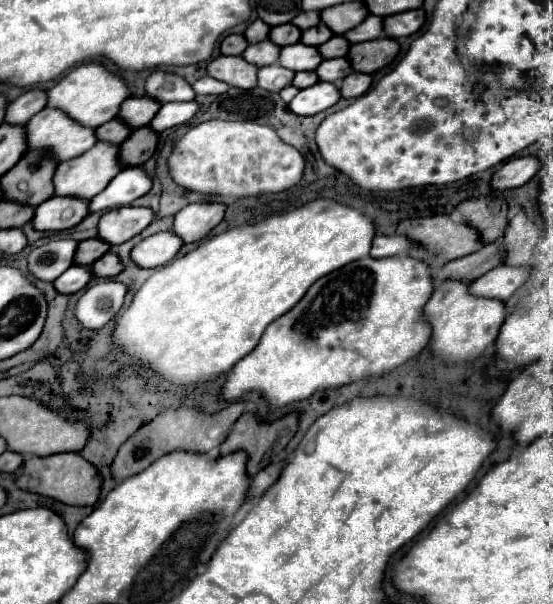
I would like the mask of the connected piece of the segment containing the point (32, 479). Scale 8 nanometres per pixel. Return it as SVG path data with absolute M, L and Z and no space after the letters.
M53 454L53 456L27 456L23 462L23 474L17 478L21 490L37 492L55 498L71 506L93 506L101 492L101 474L81 454Z

